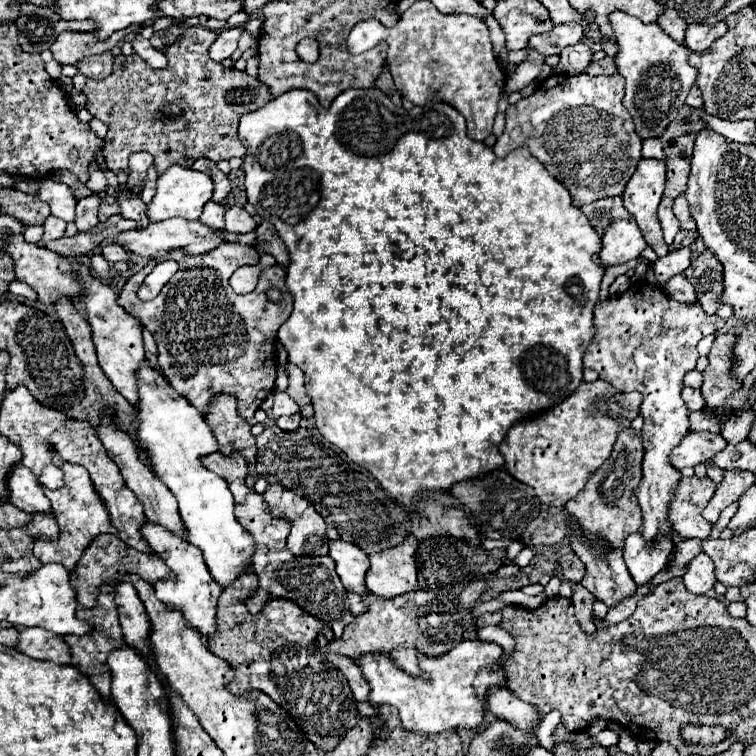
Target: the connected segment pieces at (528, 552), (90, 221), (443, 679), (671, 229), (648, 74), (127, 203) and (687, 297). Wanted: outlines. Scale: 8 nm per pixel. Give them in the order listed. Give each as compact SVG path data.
M523 548L515 558L505 560L505 564L515 564L515 566L519 566L519 568L525 568L525 566L529 566L531 558L533 558L533 550L531 550L531 548Z
M91 194L91 196L79 200L79 204L77 204L77 220L75 220L79 232L91 230L91 226L95 226L99 222L97 220L99 202L101 202L101 198L97 194Z
M483 640L459 642L451 652L439 658L429 658L421 654L419 666L429 674L427 680L407 676L403 670L395 668L393 660L387 654L363 656L359 658L359 668L371 686L371 702L395 706L401 714L405 730L435 734L443 730L473 730L481 726L485 718L485 702L489 690L507 684L507 674L497 664L501 654L503 652L497 644Z
M663 198L661 204L659 204L659 222L661 222L663 236L665 236L667 244L671 244L673 238L675 238L675 234L679 232L679 220L671 212L671 206L673 206L671 198Z
M613 12L609 18L619 46L615 62L619 74L627 80L623 106L629 110L641 140L659 138L667 130L667 124L677 118L679 108L685 104L685 98L695 84L695 68L687 62L689 50L669 38L657 22L643 24L623 12Z
M121 190L121 196L119 196L119 206L121 206L121 216L123 218L129 218L129 220L135 220L139 224L139 228L147 226L149 224L149 218L147 218L147 204L143 204L143 200L139 196L135 196L133 192L129 190Z
M677 274L673 276L667 284L665 284L665 292L669 296L673 296L675 300L679 302L685 302L685 304L697 304L697 296L695 296L695 290L691 284L687 284L687 278L683 274Z

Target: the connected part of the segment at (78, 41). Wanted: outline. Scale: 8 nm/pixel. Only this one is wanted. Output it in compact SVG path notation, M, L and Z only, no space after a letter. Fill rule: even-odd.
M119 30L111 34L107 40L95 40L91 34L83 32L63 32L53 44L51 54L59 64L77 64L83 56L103 54L119 44L127 36L127 30Z

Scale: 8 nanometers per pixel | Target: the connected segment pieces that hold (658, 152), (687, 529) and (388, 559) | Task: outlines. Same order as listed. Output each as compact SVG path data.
M645 140L645 144L643 144L643 158L665 160L665 152L663 152L659 140Z
M693 476L679 482L679 488L669 508L669 518L679 536L705 540L711 534L711 524L707 524L702 512L715 490L716 485L709 477Z
M409 536L401 546L373 554L371 568L367 572L367 588L371 594L381 598L395 598L403 592L411 592L417 586L417 564L415 564L417 540Z

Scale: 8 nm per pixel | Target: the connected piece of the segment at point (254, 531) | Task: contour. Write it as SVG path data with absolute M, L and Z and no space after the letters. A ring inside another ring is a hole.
M215 452L211 456L205 456L203 464L211 472L215 472L227 480L227 484L235 496L235 516L241 522L241 526L247 528L247 532L251 532L251 536L257 542L257 548L253 554L253 568L255 568L253 572L259 578L259 588L257 588L255 596L251 596L245 602L249 612L259 614L263 610L263 604L267 604L269 600L285 598L285 600L295 602L307 614L325 622L333 630L335 638L339 638L343 634L343 630L347 628L347 624L351 624L351 620L355 620L355 616L351 614L349 604L345 600L343 584L335 572L335 562L329 558L329 560L315 560L313 564L287 564L287 570L283 570L283 554L285 554L283 550L287 544L291 524L285 522L283 518L275 518L271 514L271 508L263 502L261 494L257 494L245 486L245 478L249 472L247 472L247 464L245 464L243 456L239 452L233 452L233 456L223 456L221 452Z

